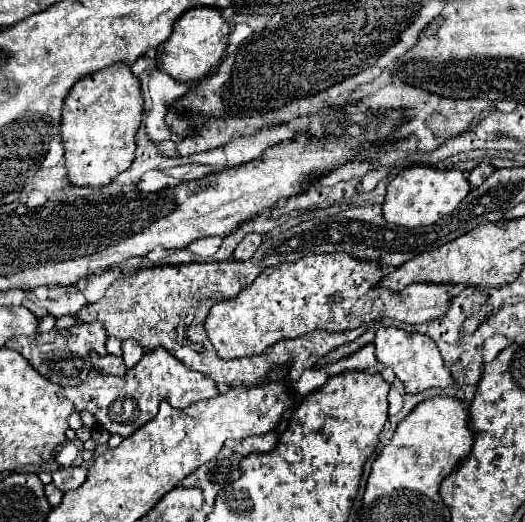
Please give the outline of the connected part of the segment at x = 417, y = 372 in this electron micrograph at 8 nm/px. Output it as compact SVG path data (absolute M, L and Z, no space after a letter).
M379 327L375 335L375 355L377 359L395 371L395 375L403 381L407 393L421 393L429 387L449 387L453 385L453 377L445 367L441 353L435 341L421 333L409 333L397 327Z

